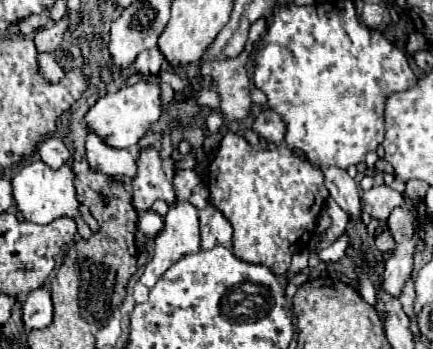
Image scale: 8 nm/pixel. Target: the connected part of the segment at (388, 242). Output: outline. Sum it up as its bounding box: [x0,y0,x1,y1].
[375,229,395,253]

